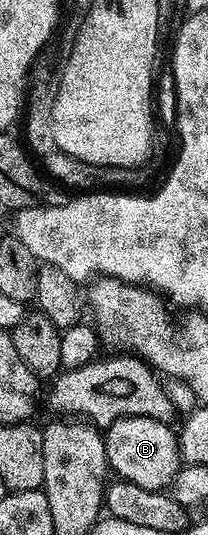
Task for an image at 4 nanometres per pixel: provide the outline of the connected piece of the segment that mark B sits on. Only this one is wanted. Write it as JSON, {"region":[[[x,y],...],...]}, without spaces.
{"region":[[[120,417],[115,419],[104,430],[104,442],[108,468],[122,481],[135,483],[141,489],[152,489],[154,491],[165,491],[170,488],[175,475],[182,467],[181,446],[176,432],[169,430],[170,426],[163,421],[156,421],[150,417]]]}

